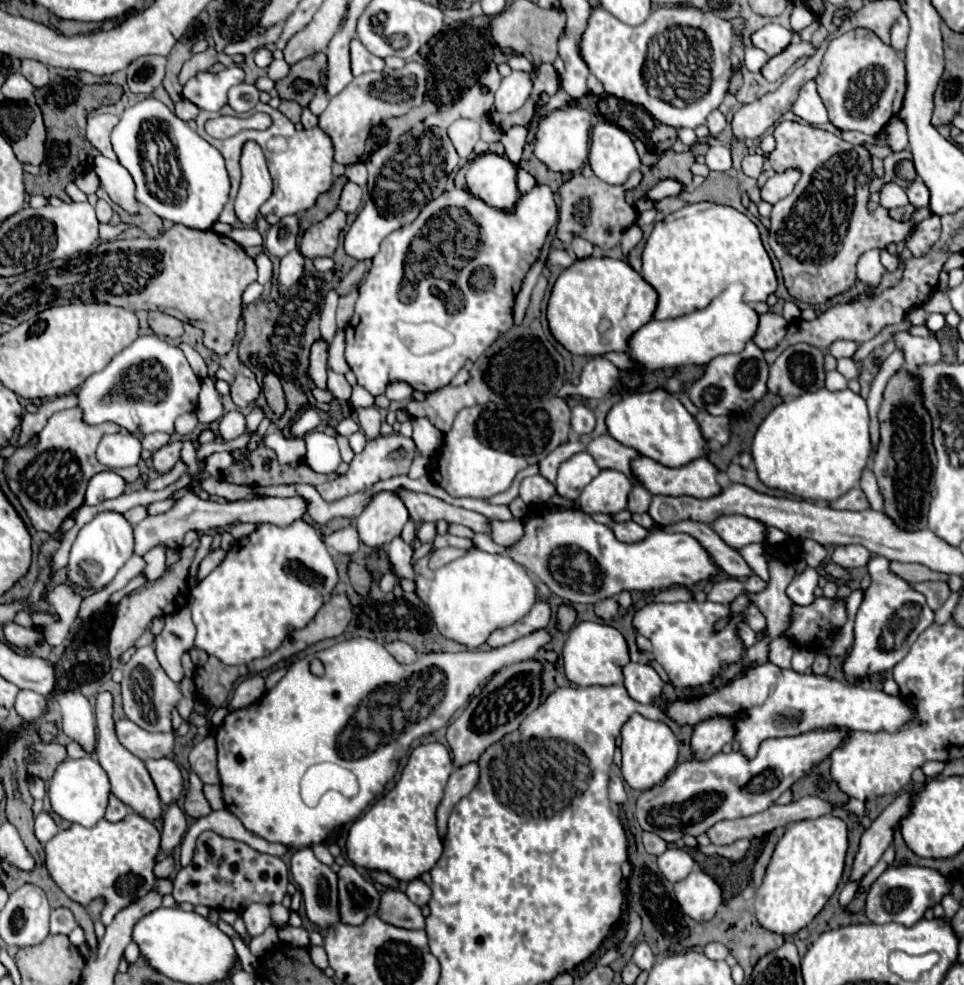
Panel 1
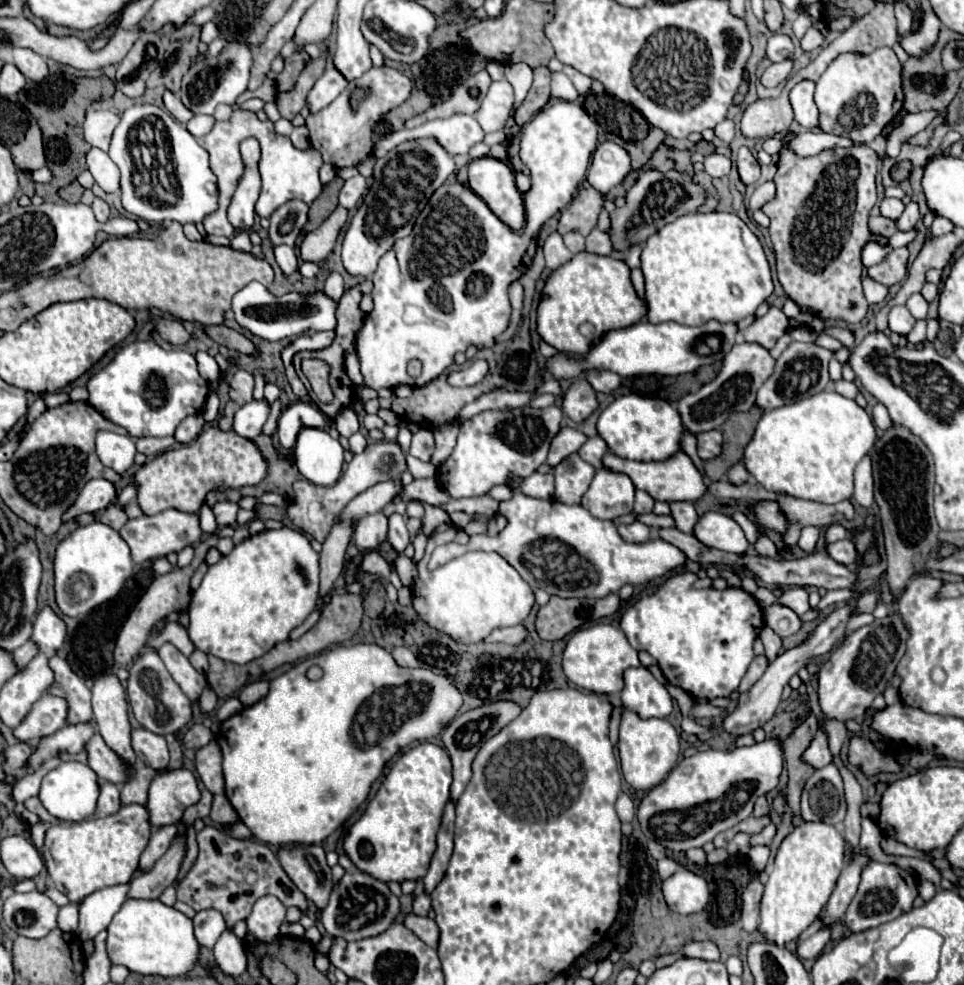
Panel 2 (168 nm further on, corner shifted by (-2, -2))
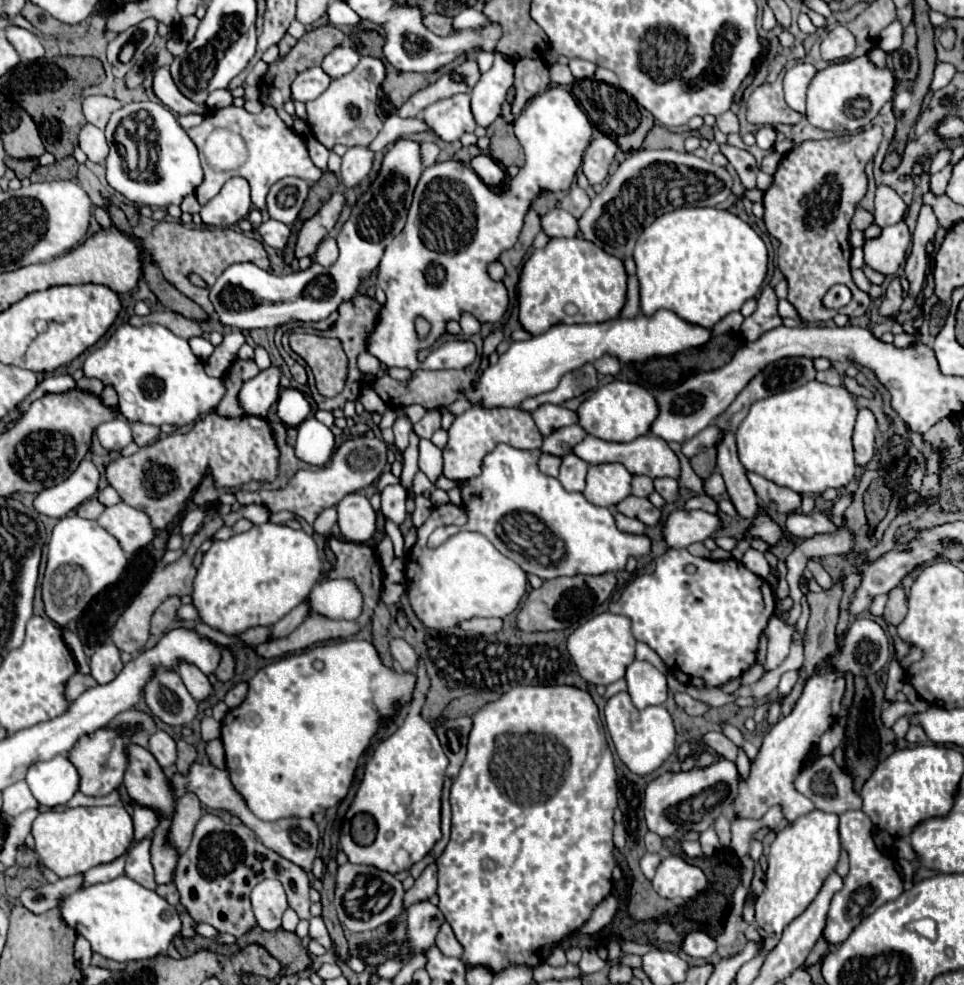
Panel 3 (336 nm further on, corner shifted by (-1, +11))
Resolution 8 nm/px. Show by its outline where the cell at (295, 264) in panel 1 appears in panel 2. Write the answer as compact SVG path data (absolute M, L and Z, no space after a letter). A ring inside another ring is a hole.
M278 245L278 247L274 247L274 255L276 255L278 267L282 269L282 273L284 273L286 277L292 275L292 273L298 269L298 257L296 257L296 253L294 253L292 247L288 247L288 245Z

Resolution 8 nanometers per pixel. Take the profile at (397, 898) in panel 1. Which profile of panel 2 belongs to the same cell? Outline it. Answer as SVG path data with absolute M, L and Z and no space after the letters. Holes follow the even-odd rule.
M408 913L404 917L404 925L414 935L418 935L426 945L430 945L430 947L436 949L436 945L438 945L438 927L436 927L434 919L430 919L430 917L418 917L414 913Z

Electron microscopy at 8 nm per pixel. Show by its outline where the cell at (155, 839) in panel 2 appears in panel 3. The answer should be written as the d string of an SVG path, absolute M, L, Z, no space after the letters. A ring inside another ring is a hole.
M145 838L129 850L127 864L125 864L125 876L129 876L131 880L139 882L141 886L149 890L155 890L157 884L153 876L153 866L149 862L149 846L151 846L151 840Z

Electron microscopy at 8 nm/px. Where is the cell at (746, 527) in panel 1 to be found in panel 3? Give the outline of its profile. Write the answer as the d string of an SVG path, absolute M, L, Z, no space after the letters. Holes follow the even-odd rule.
M673 510L661 522L661 534L669 548L687 548L693 542L703 542L721 528L721 520L705 510Z

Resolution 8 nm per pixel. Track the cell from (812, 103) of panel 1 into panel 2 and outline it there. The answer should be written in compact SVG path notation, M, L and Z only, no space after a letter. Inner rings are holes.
M800 81L790 91L790 103L794 109L794 119L806 127L814 129L818 127L818 107L814 103L814 83L812 81Z

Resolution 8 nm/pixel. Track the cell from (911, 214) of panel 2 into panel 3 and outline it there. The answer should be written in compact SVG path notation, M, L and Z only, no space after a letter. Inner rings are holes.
M905 222L883 228L879 238L871 238L863 244L865 266L881 272L883 276L895 276L905 260L909 242L911 232Z

